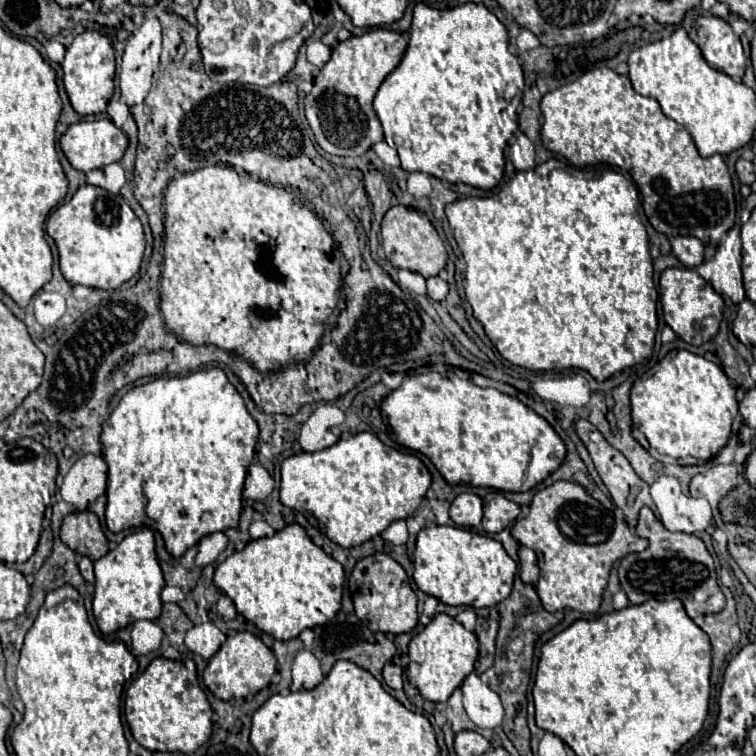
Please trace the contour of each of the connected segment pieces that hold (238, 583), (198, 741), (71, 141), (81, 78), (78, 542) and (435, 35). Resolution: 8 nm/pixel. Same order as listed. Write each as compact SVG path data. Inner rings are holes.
M292 523L272 537L250 541L244 549L232 553L216 567L214 583L234 601L238 613L258 629L288 641L304 629L324 625L340 611L344 569L312 543L302 525Z
M164 657L154 659L128 687L124 715L134 739L150 751L194 753L212 733L212 707L198 683L192 659L186 659L184 663L168 661Z
M98 119L98 121L80 121L68 127L68 131L60 137L60 147L70 161L70 165L78 171L92 171L106 167L110 163L116 163L124 157L128 147L128 137L122 129L118 129L110 119Z
M86 29L66 49L62 69L64 69L64 87L66 87L66 93L70 97L72 107L80 115L100 115L100 113L104 113L110 97L114 95L116 57L114 57L112 39L108 35L98 33L98 31Z
M86 509L66 515L60 537L70 549L90 557L92 561L98 561L108 553L108 541L94 511Z
M418 3L414 7L414 19L412 19L412 27L410 27L410 43L408 49L400 61L400 65L384 79L384 83L380 85L376 97L374 97L374 109L376 115L384 127L384 135L396 135L402 139L402 145L398 149L400 155L400 163L404 171L422 171L428 173L436 179L442 181L450 181L450 183L466 183L484 191L494 189L502 175L504 175L504 147L508 145L510 137L514 135L514 131L518 129L518 105L520 105L520 97L522 97L522 89L524 89L524 75L522 75L522 67L518 63L518 59L508 51L508 31L506 27L496 19L494 13L490 13L482 3L466 3L454 9L432 9L424 3Z

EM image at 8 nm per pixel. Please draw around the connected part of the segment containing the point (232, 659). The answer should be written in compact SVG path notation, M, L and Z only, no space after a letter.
M238 631L238 633L230 635L222 643L218 653L208 661L202 681L218 699L228 701L228 699L256 695L260 689L264 689L270 683L274 673L276 673L276 657L262 643L262 639L258 639L256 635L252 635L248 631Z

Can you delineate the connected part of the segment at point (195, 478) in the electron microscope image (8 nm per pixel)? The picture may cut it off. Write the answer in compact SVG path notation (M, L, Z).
M220 367L196 371L184 377L162 377L130 389L104 421L102 455L108 461L106 525L118 533L134 527L140 515L156 521L172 557L184 555L202 537L238 525L242 487L252 463L258 425L244 407L244 399Z

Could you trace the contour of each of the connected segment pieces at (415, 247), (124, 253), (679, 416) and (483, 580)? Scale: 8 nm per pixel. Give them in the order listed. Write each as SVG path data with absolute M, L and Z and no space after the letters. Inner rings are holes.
M402 205L392 207L382 221L382 239L384 239L382 247L386 251L386 257L396 269L408 269L428 279L428 277L436 277L446 267L448 253L444 241L432 227L430 219L416 209L408 209Z
M82 185L74 197L48 217L48 235L54 239L60 257L60 269L70 285L86 285L94 289L116 289L132 279L144 255L142 223L122 199L94 185Z
M670 351L662 361L658 361L652 369L648 369L644 377L640 377L632 385L630 401L632 401L634 427L646 435L652 449L670 457L692 455L704 461L712 459L728 443L734 415L738 415L736 391L730 385L726 373L716 363L690 351Z
M426 527L418 533L414 551L414 581L420 591L456 607L492 607L504 601L514 583L518 565L508 557L502 543L488 535L460 527Z

